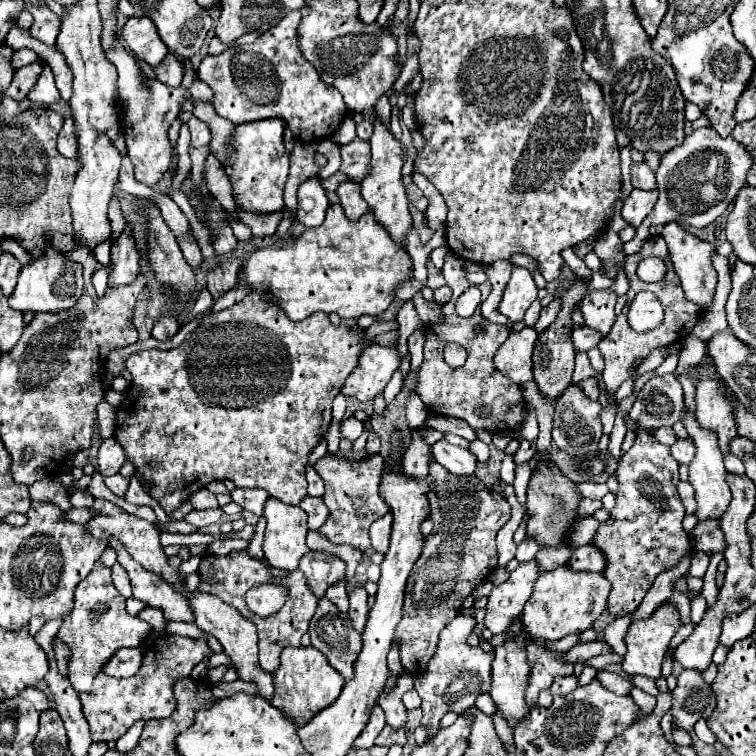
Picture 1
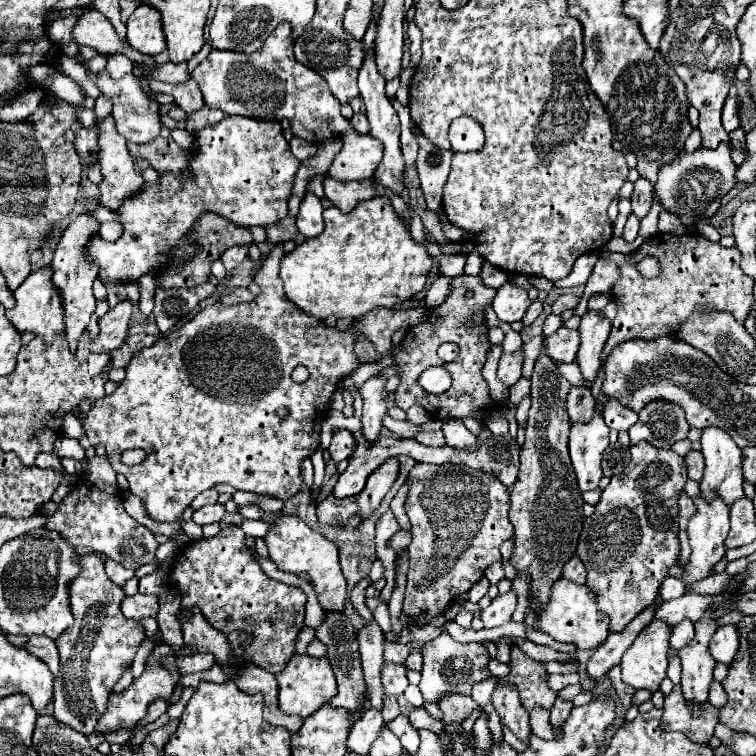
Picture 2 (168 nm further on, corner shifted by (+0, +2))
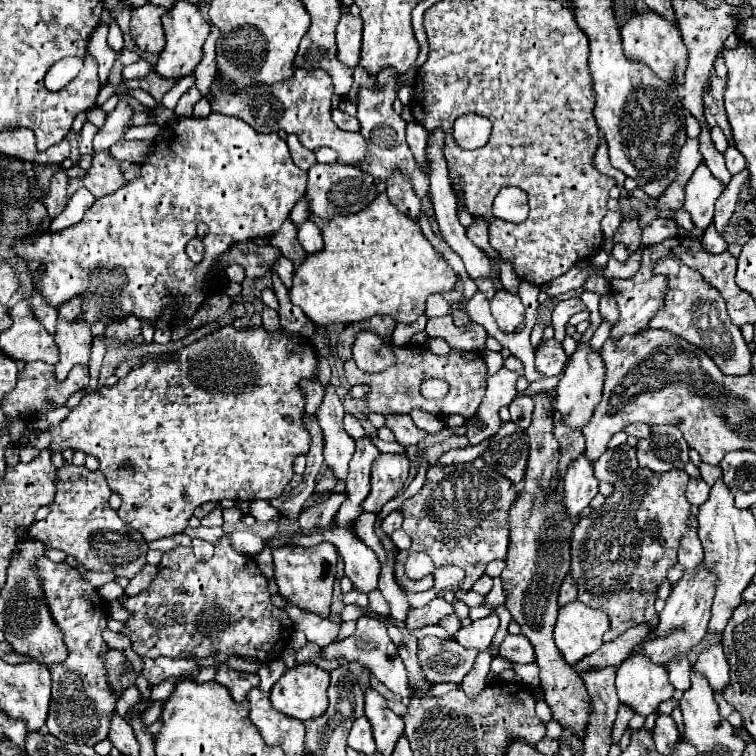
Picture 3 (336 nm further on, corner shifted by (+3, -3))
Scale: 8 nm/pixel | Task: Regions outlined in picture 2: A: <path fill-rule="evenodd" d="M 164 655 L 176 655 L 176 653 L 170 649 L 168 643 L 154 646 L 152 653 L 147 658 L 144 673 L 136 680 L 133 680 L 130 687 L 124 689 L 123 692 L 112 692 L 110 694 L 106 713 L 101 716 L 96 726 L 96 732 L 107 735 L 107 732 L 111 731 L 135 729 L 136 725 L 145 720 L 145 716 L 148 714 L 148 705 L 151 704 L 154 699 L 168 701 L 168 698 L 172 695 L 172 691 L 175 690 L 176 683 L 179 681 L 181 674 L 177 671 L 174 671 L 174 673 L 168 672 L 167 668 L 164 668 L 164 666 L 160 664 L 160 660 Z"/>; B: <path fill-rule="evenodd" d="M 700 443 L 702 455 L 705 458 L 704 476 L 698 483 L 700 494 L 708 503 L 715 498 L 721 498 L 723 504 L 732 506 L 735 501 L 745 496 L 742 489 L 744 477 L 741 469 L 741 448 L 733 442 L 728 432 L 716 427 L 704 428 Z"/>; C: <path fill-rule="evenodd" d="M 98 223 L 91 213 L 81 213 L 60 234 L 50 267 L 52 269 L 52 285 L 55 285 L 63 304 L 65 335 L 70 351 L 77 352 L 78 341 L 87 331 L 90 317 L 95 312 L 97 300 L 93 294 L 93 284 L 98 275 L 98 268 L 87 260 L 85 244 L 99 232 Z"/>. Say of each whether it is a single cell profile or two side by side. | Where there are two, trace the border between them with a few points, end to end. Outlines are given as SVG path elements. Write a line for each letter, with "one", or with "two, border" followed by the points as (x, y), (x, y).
A: one
B: one
C: one

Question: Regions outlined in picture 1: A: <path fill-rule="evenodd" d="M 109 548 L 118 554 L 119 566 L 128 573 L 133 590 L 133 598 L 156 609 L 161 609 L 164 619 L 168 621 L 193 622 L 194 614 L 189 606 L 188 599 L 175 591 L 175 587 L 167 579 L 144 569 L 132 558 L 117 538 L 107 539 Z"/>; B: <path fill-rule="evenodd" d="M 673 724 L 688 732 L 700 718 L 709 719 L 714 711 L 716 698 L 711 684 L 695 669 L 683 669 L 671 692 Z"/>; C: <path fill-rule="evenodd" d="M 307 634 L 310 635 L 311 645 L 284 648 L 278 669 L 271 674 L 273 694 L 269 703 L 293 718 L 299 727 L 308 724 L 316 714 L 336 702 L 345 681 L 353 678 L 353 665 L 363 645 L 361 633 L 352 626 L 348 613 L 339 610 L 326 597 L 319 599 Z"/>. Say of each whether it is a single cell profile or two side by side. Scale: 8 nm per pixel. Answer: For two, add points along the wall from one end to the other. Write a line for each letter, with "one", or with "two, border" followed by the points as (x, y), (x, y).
A: one
B: one
C: two, border (310, 645), (313, 645), (345, 680)

